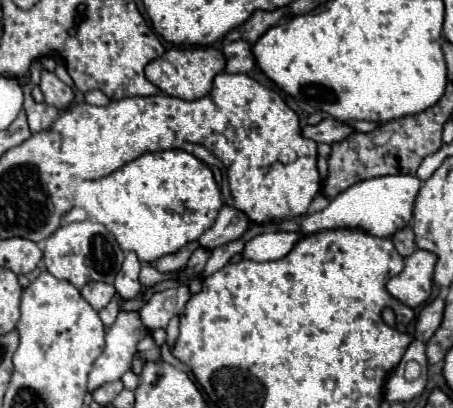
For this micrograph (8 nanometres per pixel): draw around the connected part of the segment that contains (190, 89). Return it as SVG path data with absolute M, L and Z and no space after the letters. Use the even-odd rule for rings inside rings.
M168 48L160 58L152 60L144 74L168 96L178 96L182 100L198 100L212 90L212 80L226 66L226 58L216 48Z

